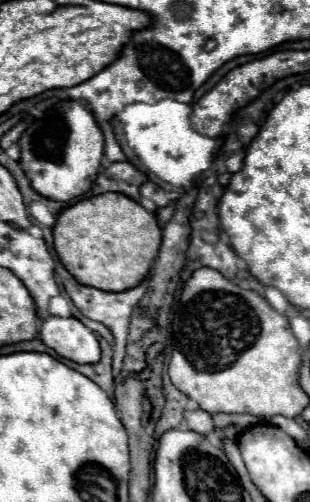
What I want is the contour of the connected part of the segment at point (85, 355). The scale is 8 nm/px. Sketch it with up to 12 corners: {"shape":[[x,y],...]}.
{"shape":[[48,317],[40,339],[68,361],[100,361],[96,335],[74,317]]}

